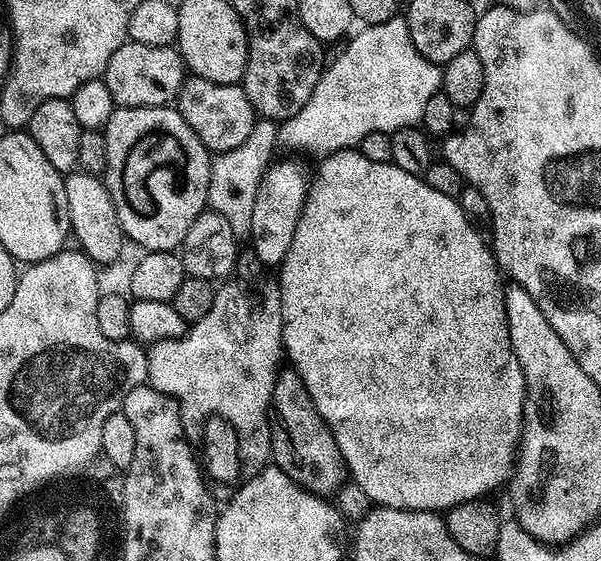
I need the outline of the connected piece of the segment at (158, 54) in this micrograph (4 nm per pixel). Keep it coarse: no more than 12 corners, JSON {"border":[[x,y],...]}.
{"border":[[126,41],[104,76],[119,107],[167,107],[187,68],[176,46]]}

